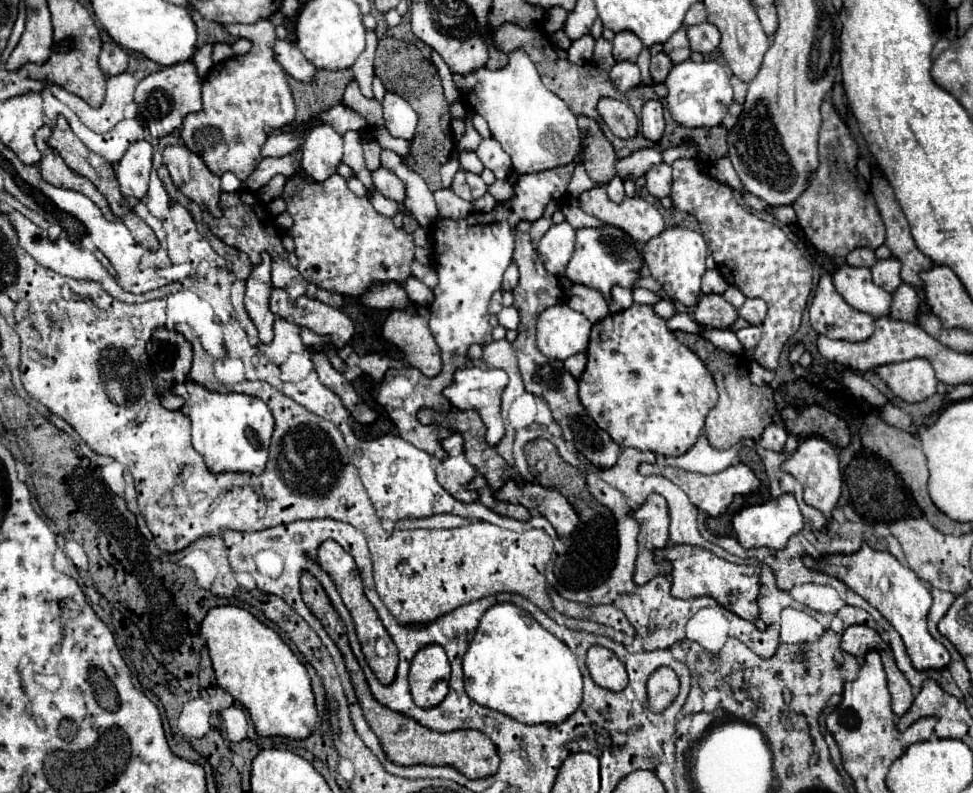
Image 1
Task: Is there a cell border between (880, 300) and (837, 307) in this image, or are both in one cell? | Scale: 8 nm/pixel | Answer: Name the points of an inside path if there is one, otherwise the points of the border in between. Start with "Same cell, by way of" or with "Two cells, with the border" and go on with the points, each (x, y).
Two cells, with the border (830, 272), (834, 287), (844, 298), (844, 301), (850, 307), (864, 313), (869, 313), (876, 318)

